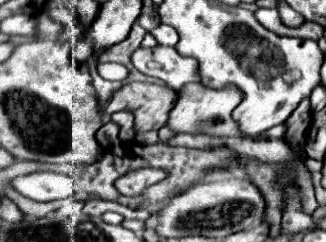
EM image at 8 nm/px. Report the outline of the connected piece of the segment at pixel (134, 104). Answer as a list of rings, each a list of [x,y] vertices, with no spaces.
[[[132,82],[132,84],[124,84],[124,88],[114,92],[110,102],[104,106],[102,114],[104,114],[104,120],[108,122],[114,112],[130,110],[136,116],[135,131],[142,133],[154,128],[162,128],[176,100],[178,100],[178,94],[168,86]]]

